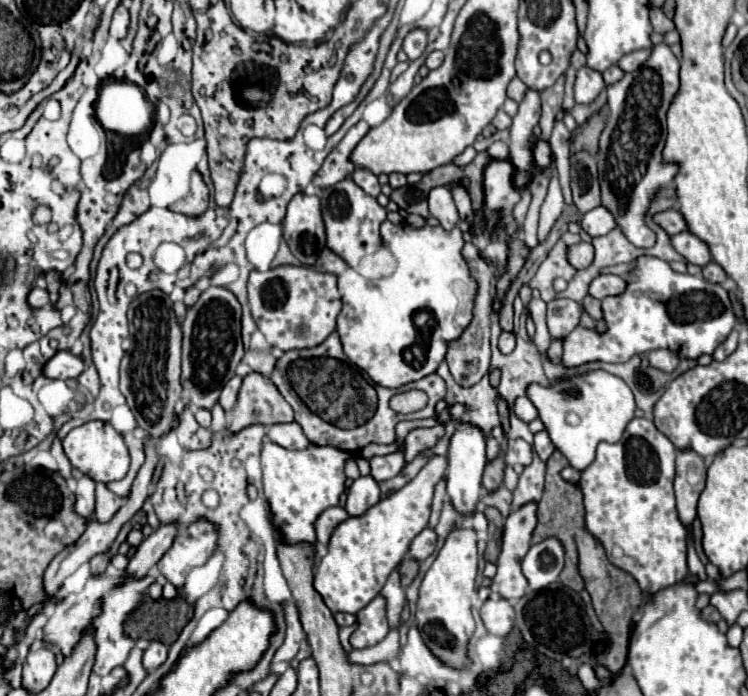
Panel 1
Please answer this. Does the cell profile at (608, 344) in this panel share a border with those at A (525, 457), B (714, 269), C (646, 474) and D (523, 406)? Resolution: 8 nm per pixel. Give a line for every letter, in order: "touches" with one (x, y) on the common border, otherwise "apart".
A: apart
B: touches (709, 280)
C: apart
D: apart

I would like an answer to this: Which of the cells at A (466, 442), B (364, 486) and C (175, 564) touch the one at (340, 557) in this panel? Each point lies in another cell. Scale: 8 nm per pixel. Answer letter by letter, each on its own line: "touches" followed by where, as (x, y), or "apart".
A: touches (446, 466)
B: touches (366, 510)
C: apart

